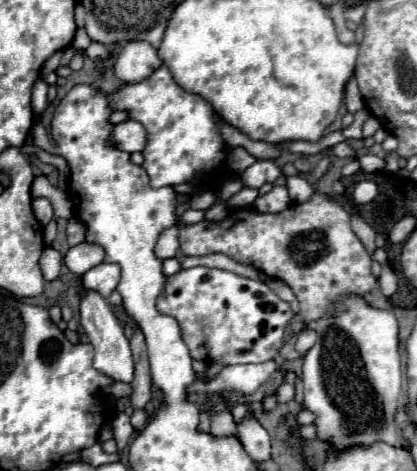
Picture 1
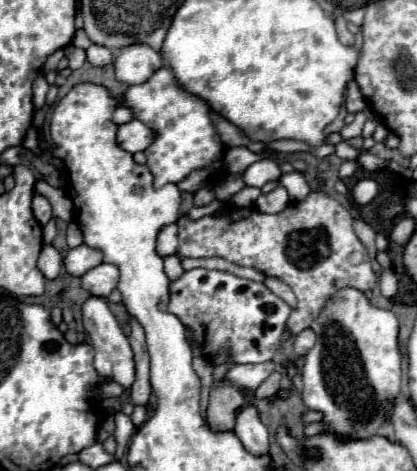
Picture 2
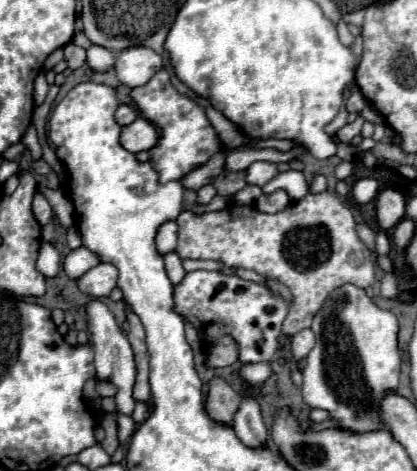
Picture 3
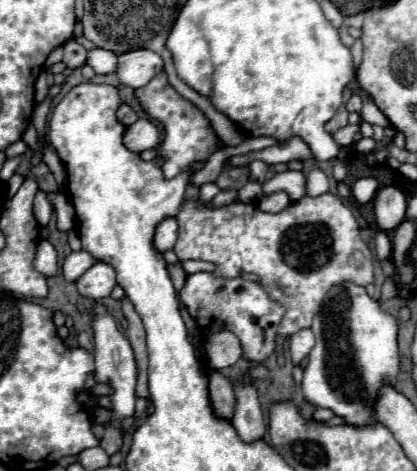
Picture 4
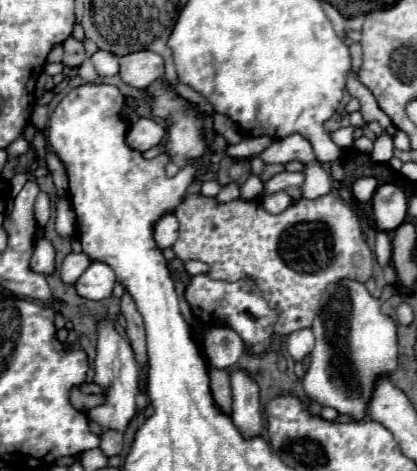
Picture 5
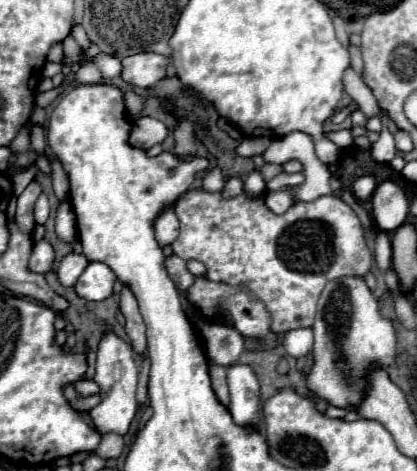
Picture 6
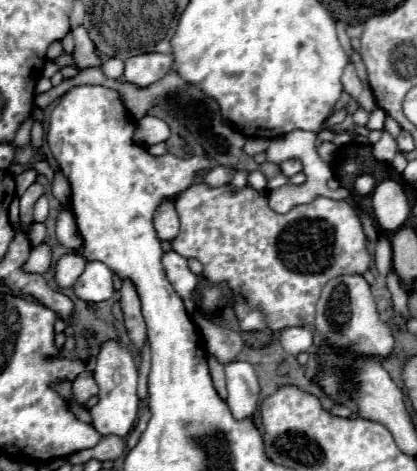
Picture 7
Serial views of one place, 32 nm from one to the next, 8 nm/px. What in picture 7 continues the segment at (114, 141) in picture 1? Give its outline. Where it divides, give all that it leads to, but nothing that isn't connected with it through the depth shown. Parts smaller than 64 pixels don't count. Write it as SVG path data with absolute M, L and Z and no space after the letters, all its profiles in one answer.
M144 116L136 122L136 136L132 140L136 140L136 144L140 144L142 148L148 148L152 144L166 142L168 136L170 136L170 128L164 120L154 116Z

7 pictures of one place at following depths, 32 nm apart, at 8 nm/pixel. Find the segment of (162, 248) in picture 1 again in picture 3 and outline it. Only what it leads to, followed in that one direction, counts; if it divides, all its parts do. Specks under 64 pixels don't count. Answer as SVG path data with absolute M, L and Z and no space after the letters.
M166 222L166 224L162 224L160 226L160 230L158 230L158 234L156 234L156 248L158 248L158 252L164 256L164 254L168 254L168 252L174 252L174 248L176 248L176 232L178 232L178 226L176 226L176 222Z

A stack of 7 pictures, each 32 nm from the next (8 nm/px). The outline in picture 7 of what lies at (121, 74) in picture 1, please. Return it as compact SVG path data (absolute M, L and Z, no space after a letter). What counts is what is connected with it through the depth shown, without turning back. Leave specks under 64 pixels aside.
M140 54L124 60L124 80L140 88L164 78L174 64L172 54Z

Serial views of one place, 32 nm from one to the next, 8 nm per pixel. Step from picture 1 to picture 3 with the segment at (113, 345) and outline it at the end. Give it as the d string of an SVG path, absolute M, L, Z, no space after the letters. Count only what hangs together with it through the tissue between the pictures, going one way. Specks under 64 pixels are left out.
M90 300L86 304L86 324L90 330L90 342L92 348L96 352L94 358L94 368L98 374L98 380L108 380L112 384L118 386L118 394L114 396L116 404L118 404L118 412L120 414L132 414L134 410L134 398L132 398L132 386L136 380L136 366L134 366L134 354L130 348L128 338L124 336L124 332L120 330L120 326L116 324L116 318L112 316L112 312L108 310L108 306L102 300Z

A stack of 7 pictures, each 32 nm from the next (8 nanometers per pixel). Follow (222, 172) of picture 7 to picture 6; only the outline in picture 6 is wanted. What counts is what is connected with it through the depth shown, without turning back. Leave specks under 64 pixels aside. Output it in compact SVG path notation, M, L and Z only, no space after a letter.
M215 167L208 171L208 173L203 178L203 189L207 192L218 192L226 183L226 179L223 177L222 170Z

